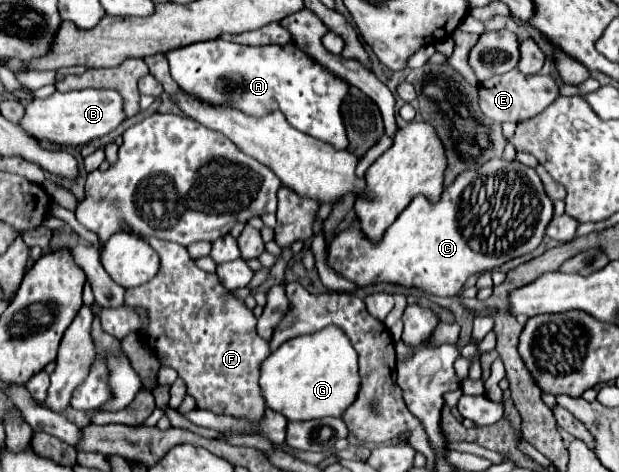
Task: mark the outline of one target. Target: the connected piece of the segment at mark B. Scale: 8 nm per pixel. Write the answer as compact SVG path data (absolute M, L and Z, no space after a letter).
M82 89L72 93L54 93L48 99L32 99L26 107L24 117L18 121L28 135L38 141L48 141L56 145L88 145L90 141L108 135L124 121L122 99L116 91L108 89Z

